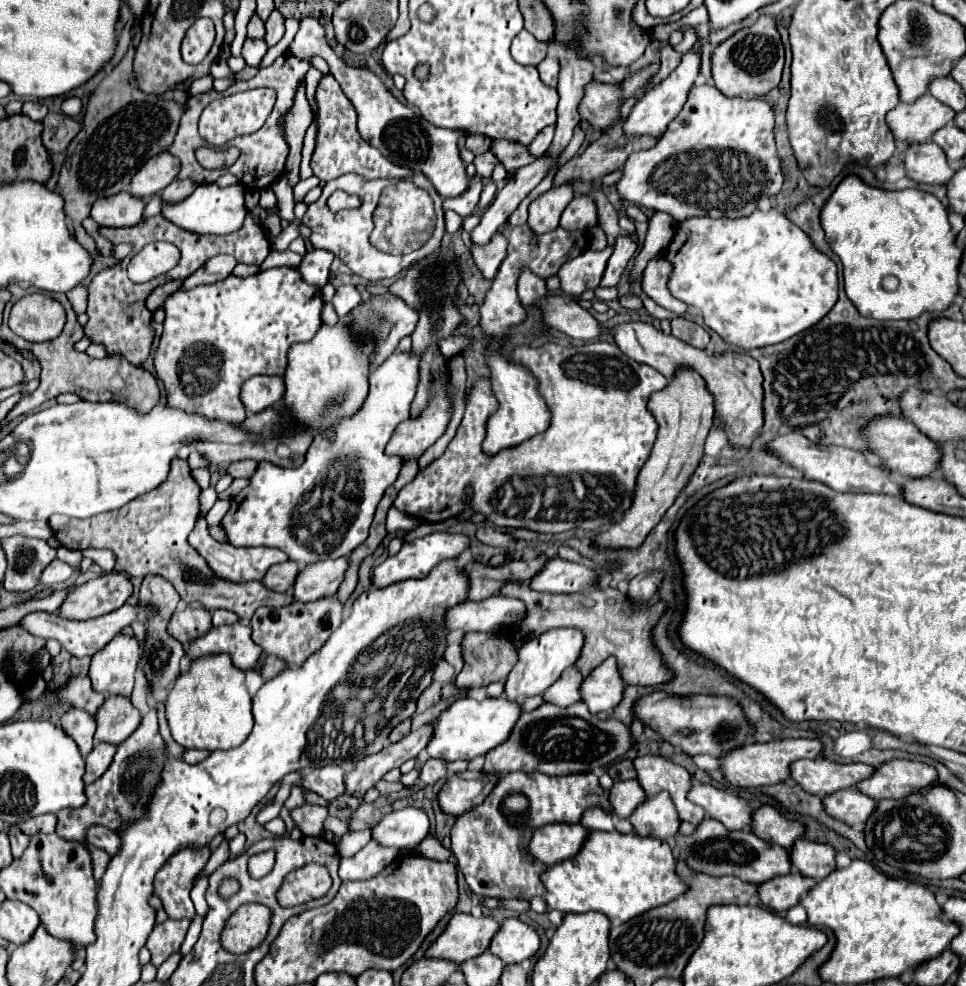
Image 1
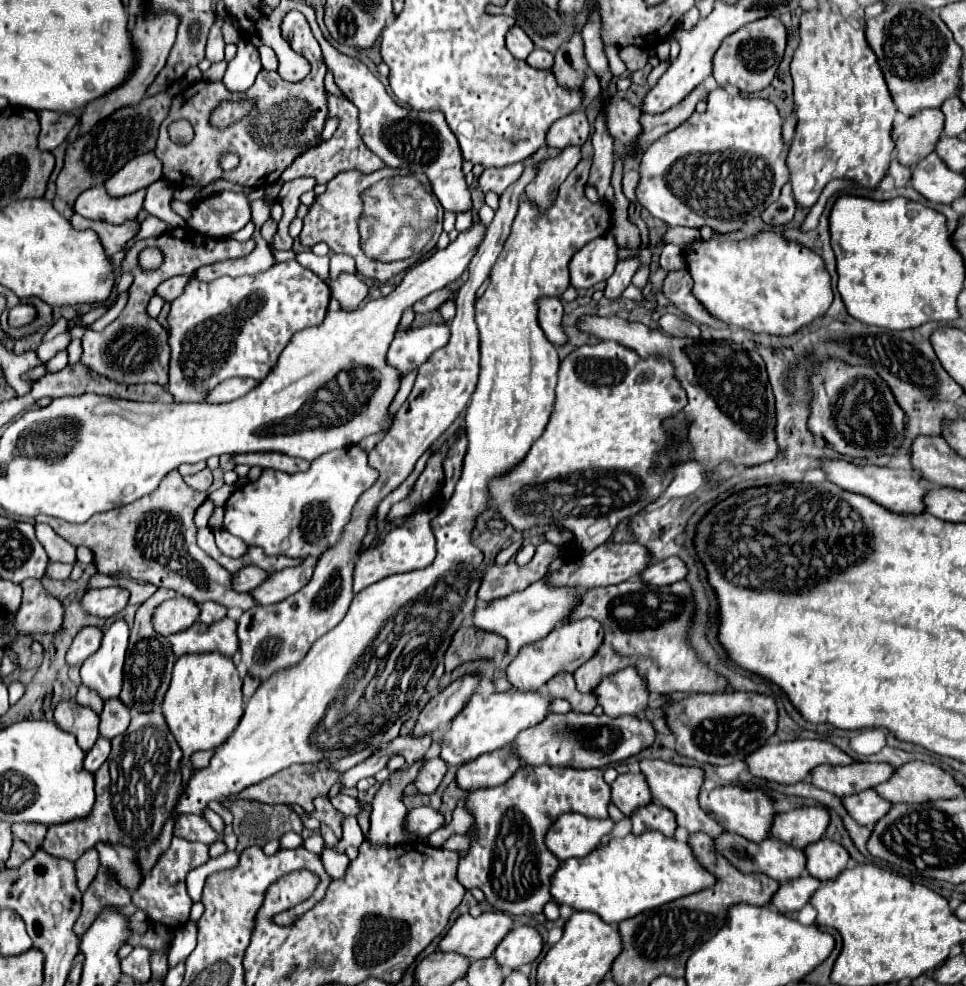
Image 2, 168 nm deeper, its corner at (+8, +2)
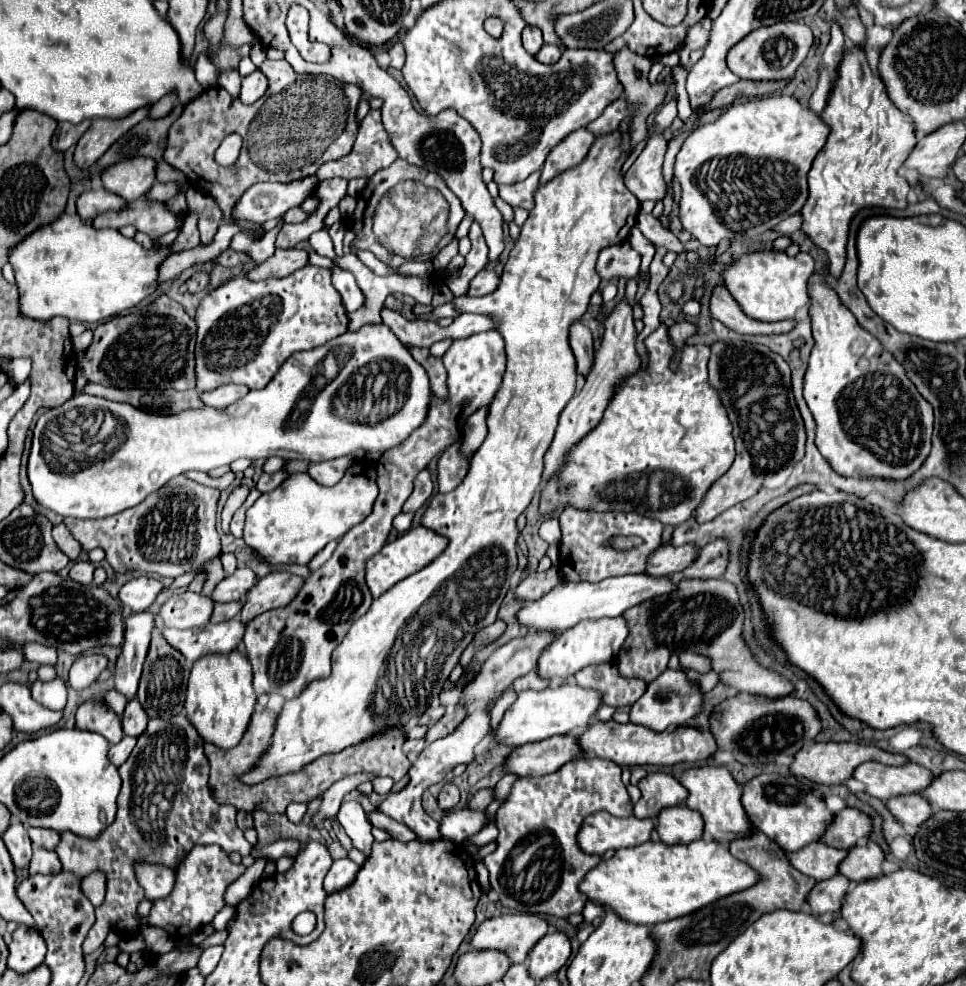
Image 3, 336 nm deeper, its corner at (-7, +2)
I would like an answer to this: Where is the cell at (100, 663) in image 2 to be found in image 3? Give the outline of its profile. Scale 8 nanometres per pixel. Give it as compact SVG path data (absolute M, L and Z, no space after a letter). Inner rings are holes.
M131 613L125 619L125 639L121 645L121 655L111 665L115 673L115 689L123 693L129 699L137 693L137 683L141 675L141 665L145 661L149 641L151 641L151 629L153 629L153 615L143 613Z

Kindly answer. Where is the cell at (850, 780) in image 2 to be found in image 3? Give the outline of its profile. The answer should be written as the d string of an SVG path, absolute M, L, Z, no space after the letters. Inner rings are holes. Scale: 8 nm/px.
M867 761L855 769L853 779L865 785L865 793L881 801L897 795L917 793L931 781L931 771L917 763L905 763L899 767L889 767L883 763Z

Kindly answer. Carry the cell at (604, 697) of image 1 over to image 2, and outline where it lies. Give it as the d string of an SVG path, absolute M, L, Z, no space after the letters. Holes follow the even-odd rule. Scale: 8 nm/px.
M634 667L620 671L620 675L612 675L604 679L600 687L594 691L600 699L600 707L608 717L620 715L644 715L648 709L648 687L646 679L636 673Z

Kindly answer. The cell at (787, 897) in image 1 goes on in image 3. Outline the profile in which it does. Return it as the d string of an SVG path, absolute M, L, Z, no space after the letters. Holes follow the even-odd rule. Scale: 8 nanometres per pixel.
M839 873L827 881L819 881L811 889L811 895L807 895L807 903L811 907L811 913L813 915L837 913L841 909L841 899L847 891L847 885L849 885L849 879Z

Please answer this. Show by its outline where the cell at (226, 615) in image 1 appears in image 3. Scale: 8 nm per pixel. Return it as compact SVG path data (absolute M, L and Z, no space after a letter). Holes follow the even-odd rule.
M231 601L231 603L215 603L215 611L211 615L211 623L221 623L227 619L233 619L241 613L241 603Z

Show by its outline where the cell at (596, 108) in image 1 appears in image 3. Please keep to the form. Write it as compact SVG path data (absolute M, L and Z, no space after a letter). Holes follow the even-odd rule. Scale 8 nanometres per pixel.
M651 133L647 145L643 147L641 155L625 173L625 187L639 199L639 201L657 201L665 195L665 181L663 181L663 157L667 151L667 141L661 133Z

